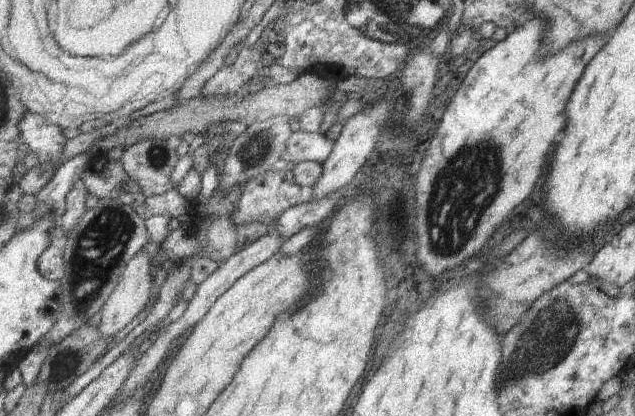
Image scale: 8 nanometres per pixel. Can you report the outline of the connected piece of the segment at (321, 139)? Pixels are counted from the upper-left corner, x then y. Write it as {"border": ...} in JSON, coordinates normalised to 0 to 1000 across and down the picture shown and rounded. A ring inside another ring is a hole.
{"border":[[[466,310],[457,325],[457,334],[450,339],[450,363],[447,363],[444,382],[466,394],[482,385],[509,394],[520,377],[526,349],[528,339],[520,344],[513,322],[477,317]]]}

